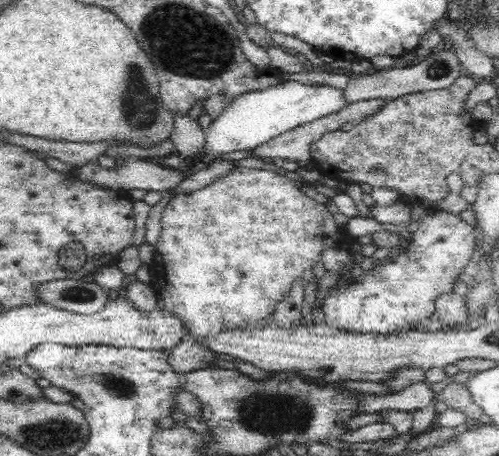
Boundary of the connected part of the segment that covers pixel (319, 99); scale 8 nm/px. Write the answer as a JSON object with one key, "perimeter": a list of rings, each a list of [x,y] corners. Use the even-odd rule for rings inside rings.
{"perimeter":[[[285,80],[275,87],[237,98],[233,105],[204,131],[205,151],[214,157],[214,154],[222,152],[255,147],[286,132],[291,127],[341,113],[349,105],[353,105],[353,101],[350,101],[350,97],[346,95],[346,88],[341,89],[327,84],[316,85],[316,83],[305,85],[299,81]]]}

